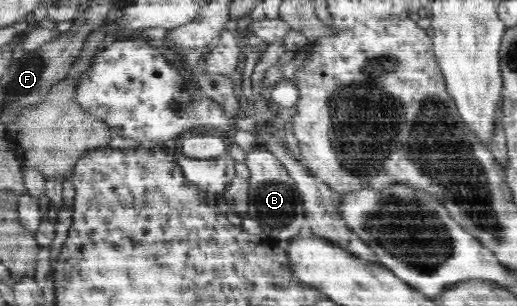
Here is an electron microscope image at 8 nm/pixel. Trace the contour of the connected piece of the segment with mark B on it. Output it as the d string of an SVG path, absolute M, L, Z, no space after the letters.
M265 147L256 148L247 153L247 166L251 171L249 177L250 203L248 215L250 219L256 219L256 223L262 227L266 237L274 239L294 239L300 235L302 223L304 223L304 198L297 182L289 170L285 168L284 162Z

